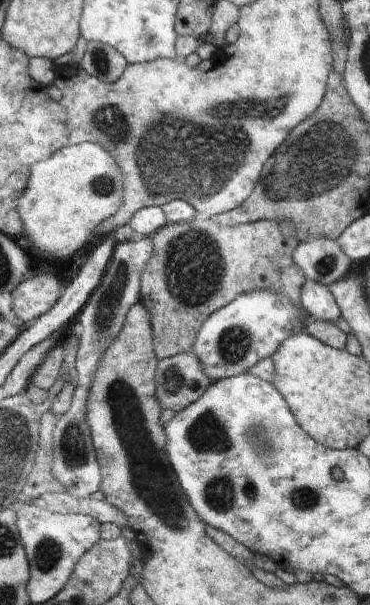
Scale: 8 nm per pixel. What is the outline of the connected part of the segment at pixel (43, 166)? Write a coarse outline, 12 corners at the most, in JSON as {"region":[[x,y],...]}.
{"region":[[99,143],[32,167],[18,211],[67,259],[118,211],[123,175]]}

